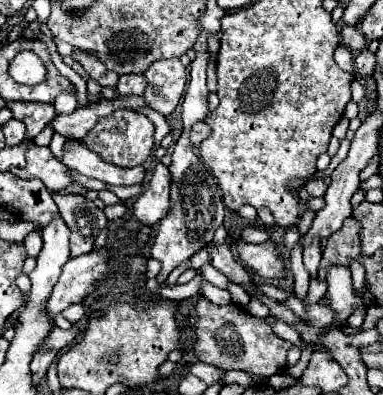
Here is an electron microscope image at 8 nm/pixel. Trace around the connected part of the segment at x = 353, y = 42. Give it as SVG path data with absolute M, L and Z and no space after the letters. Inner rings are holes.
M347 25L347 27L343 27L341 35L343 35L343 45L351 51L363 51L367 45L367 39L363 37L363 33L357 27Z

